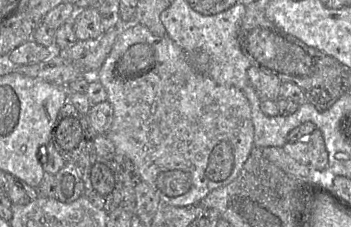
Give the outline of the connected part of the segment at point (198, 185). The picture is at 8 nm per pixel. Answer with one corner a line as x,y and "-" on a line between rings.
136,21
122,24
122,32
101,68
93,75
107,92
107,101
113,108
113,122
106,136
114,144
116,153
125,155
135,166
140,179
158,195
162,204
176,207
199,204
211,191
231,183
239,174
254,146
254,126
247,97
238,88
217,84
207,75
196,70
185,53
167,35
157,36

